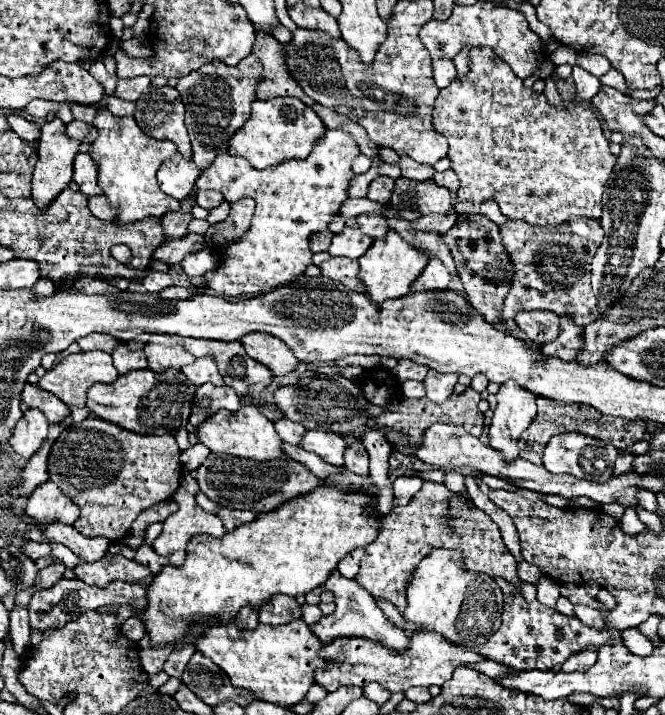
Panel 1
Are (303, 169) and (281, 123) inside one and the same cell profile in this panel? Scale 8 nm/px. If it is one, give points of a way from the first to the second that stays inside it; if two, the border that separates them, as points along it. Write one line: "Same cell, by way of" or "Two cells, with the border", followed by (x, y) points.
Two cells, with the border (272, 167), (283, 164), (284, 160), (307, 158), (309, 153), (312, 152), (312, 148), (315, 147), (316, 140), (319, 139)

